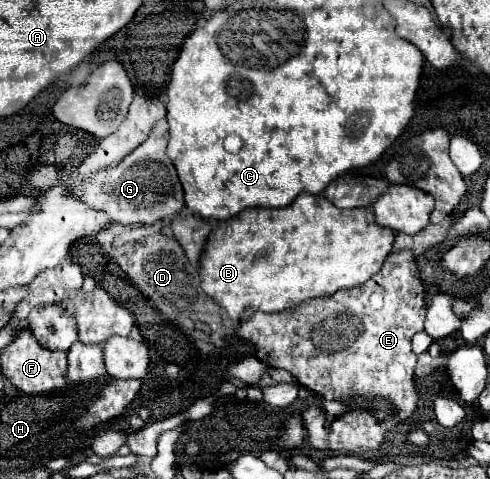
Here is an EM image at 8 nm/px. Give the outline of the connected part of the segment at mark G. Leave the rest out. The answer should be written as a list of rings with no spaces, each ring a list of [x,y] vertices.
[[[160,120],[150,132],[148,140],[142,142],[134,152],[130,152],[118,166],[110,170],[98,170],[90,174],[84,182],[76,182],[72,188],[72,198],[102,210],[116,224],[152,224],[166,216],[172,216],[184,206],[184,192],[176,170],[166,156],[168,144],[168,124]]]

